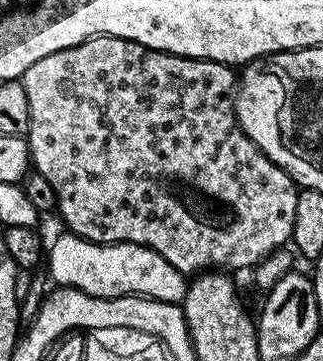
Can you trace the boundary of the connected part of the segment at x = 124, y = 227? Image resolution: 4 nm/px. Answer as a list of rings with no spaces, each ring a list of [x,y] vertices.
[[[94,36],[80,46],[72,46],[68,50],[48,54],[48,58],[40,58],[36,66],[28,66],[21,81],[28,94],[30,111],[30,131],[24,137],[30,149],[30,163],[33,171],[43,175],[48,180],[48,186],[55,191],[57,215],[62,215],[63,222],[70,227],[67,229],[73,235],[97,244],[143,244],[156,250],[156,254],[168,258],[176,270],[187,274],[230,268],[250,270],[273,254],[275,249],[291,243],[299,185],[284,169],[273,164],[238,125],[238,119],[234,117],[236,72],[231,65],[173,56],[115,36]]]

